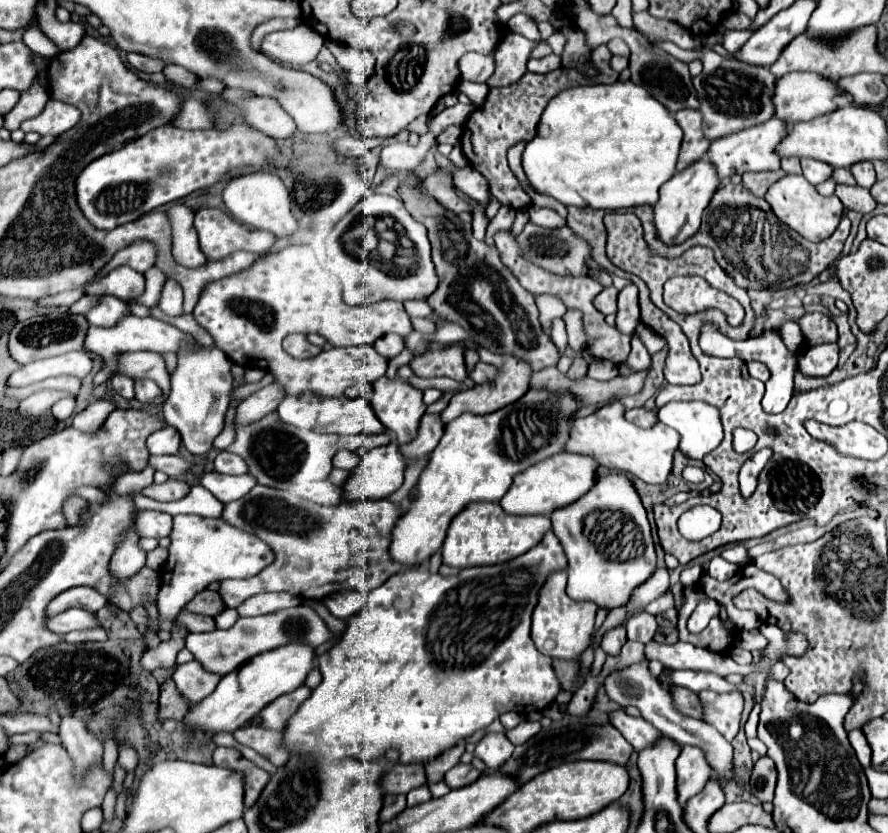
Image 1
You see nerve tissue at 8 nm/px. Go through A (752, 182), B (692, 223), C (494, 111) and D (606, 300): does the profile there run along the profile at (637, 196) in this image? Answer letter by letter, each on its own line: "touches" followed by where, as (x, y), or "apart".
A: apart
B: touches (661, 186)
C: touches (562, 91)
D: apart

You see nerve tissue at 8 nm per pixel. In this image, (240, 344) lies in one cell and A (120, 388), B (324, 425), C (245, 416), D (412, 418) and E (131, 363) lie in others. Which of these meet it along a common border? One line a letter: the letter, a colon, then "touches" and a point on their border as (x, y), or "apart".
A: apart
B: touches (315, 393)
C: touches (282, 387)
D: touches (377, 379)
E: apart

